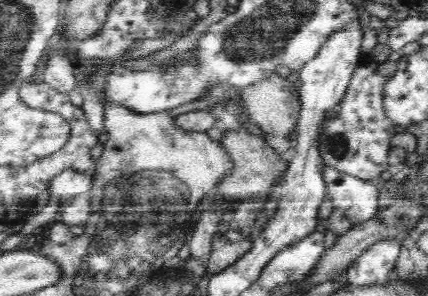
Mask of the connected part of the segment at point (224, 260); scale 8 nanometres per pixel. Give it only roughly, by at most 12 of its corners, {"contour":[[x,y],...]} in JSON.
{"contour":[[222,231],[213,240],[207,272],[222,273],[252,249],[250,241],[230,243]]}

